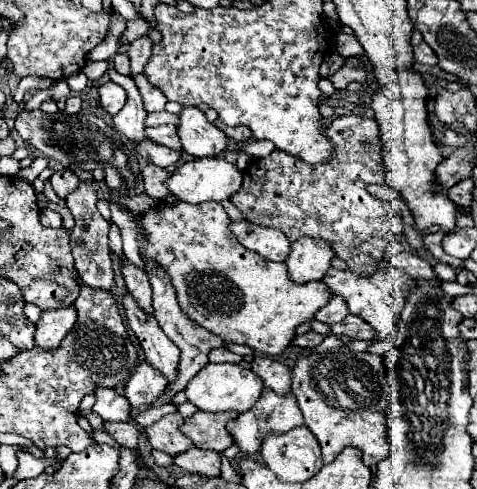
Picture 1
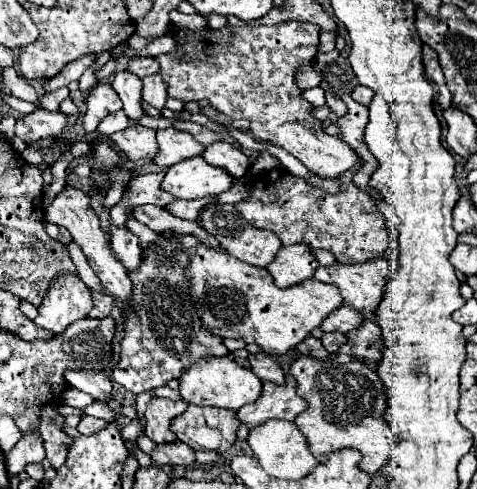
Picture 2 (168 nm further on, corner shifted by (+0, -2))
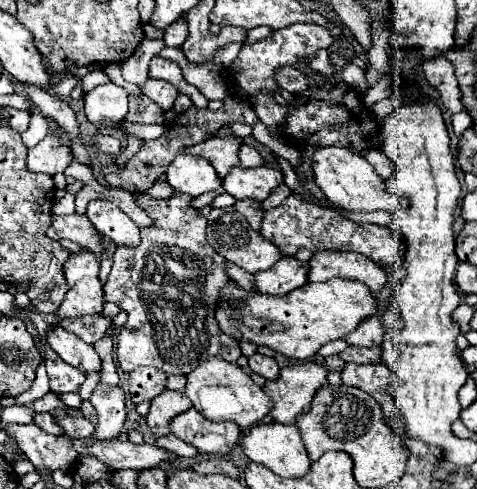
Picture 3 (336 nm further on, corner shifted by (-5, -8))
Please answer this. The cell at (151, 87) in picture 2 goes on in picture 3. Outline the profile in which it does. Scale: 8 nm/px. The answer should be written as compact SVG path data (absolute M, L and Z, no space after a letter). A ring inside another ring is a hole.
M150 78L148 84L144 84L140 90L144 96L148 96L152 102L156 102L162 110L170 110L178 96L178 90L172 84L164 82L164 80L154 80L154 78Z

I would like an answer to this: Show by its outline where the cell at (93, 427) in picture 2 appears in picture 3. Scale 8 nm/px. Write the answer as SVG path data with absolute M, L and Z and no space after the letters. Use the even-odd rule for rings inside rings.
M66 416L66 418L58 418L56 422L66 430L66 436L70 436L70 438L88 438L94 432L94 424L86 418Z

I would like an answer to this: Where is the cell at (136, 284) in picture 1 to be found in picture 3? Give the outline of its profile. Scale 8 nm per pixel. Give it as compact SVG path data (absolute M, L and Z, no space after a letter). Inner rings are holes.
M92 200L88 204L86 216L92 220L104 236L112 238L118 246L138 246L140 244L140 228L112 202L106 200Z

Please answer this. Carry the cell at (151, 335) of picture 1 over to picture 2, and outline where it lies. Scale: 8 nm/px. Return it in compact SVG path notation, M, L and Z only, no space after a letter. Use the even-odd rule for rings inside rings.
M63 188L63 192L45 206L45 220L51 222L51 224L57 224L57 226L63 226L71 232L75 244L81 246L89 266L95 270L95 274L99 276L99 280L103 282L103 286L113 294L117 296L125 308L127 308L127 302L131 300L131 280L127 276L127 270L123 270L123 264L115 258L115 254L111 254L111 244L109 244L109 236L107 232L101 228L101 220L99 216L95 214L95 210L91 208L89 204L89 198L87 194L83 194L81 190L75 190L75 188Z

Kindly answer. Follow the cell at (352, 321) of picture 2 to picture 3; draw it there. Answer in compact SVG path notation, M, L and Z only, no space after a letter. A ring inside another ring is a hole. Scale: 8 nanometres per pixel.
M370 316L356 326L356 330L348 332L344 340L352 346L380 346L384 336L384 324L378 316Z

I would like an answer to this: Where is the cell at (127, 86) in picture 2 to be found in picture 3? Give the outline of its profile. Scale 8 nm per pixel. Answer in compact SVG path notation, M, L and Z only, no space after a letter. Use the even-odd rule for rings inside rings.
M144 38L140 42L140 48L136 48L136 52L122 62L122 76L126 82L132 82L136 86L146 84L148 80L148 64L150 60L164 48L162 40L148 40Z

